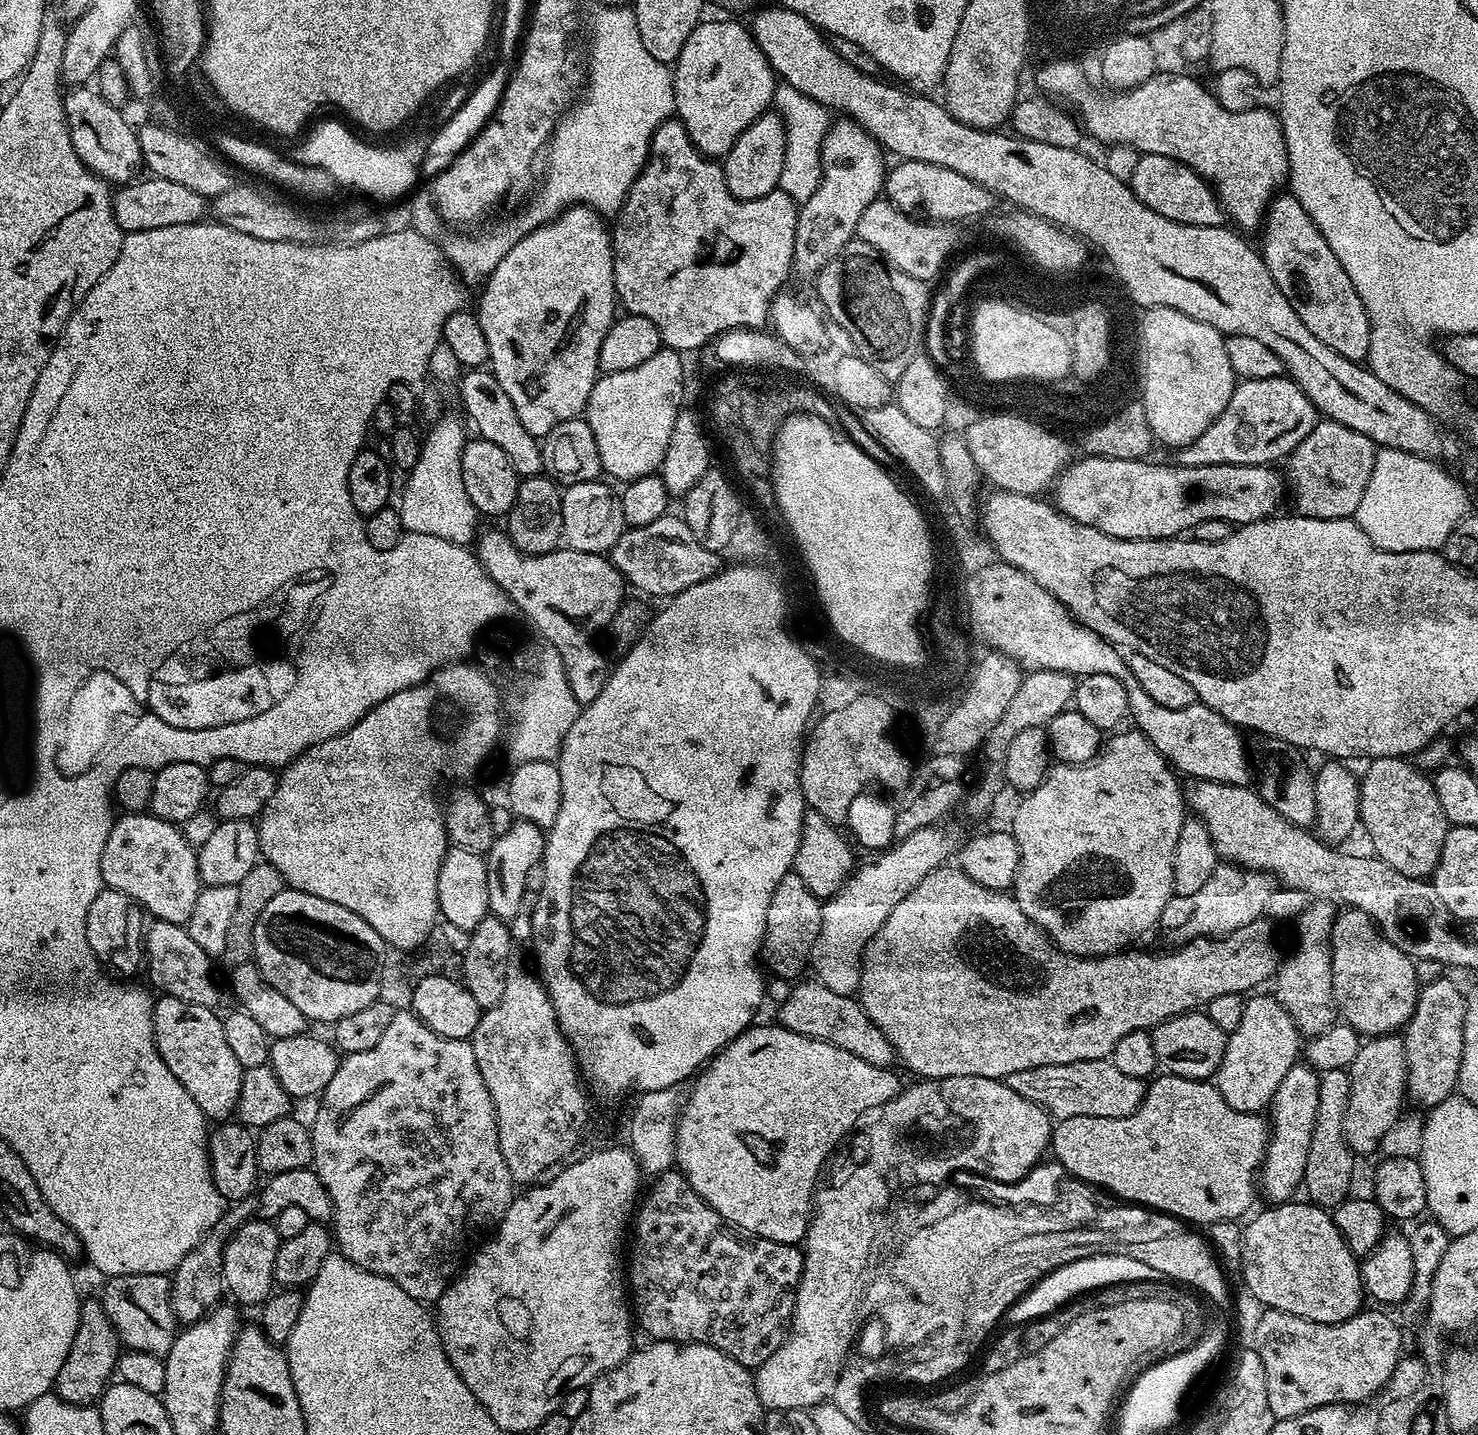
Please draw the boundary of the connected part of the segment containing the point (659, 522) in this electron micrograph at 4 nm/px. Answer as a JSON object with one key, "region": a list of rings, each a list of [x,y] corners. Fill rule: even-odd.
{"region":[[[665,514],[644,527],[627,527],[608,556],[625,581],[652,596],[671,598],[682,590],[715,576],[722,567],[721,555],[707,550],[696,539],[683,517]]]}

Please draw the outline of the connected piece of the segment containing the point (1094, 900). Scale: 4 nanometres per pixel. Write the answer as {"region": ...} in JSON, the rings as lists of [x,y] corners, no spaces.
{"region":[[[1135,730],[1117,731],[1103,741],[1102,747],[1094,758],[1085,764],[1053,763],[1044,775],[1044,780],[1023,797],[1024,800],[1016,808],[1012,816],[1010,831],[1012,837],[1018,842],[1020,865],[1016,881],[1013,882],[1010,892],[1016,897],[1018,906],[1030,922],[1034,922],[1055,942],[1058,948],[1069,952],[1071,956],[1111,956],[1113,952],[1125,951],[1143,932],[1155,929],[1158,925],[1158,914],[1162,914],[1162,906],[1174,895],[1172,891],[1172,878],[1174,872],[1174,846],[1178,842],[1178,830],[1182,830],[1186,819],[1186,796],[1180,792],[1181,781],[1172,765],[1167,764],[1154,750],[1154,746],[1140,732]]]}

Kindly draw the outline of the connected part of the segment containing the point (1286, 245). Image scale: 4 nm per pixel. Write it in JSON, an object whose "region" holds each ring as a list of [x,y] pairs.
{"region":[[[1291,194],[1276,195],[1264,216],[1263,232],[1264,241],[1258,244],[1258,251],[1266,262],[1266,270],[1270,270],[1271,277],[1294,306],[1310,334],[1351,361],[1365,361],[1370,348],[1369,316],[1365,304],[1342,262],[1338,262],[1338,254],[1330,250],[1310,214],[1302,210],[1302,202]]]}

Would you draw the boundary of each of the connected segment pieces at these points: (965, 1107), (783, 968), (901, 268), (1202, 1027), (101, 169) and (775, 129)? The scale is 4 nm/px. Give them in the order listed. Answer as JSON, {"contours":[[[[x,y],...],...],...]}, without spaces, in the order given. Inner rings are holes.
{"contours":[[[[951,1076],[941,1080],[921,1079],[919,1082],[912,1083],[916,1084],[910,1085],[909,1088],[907,1085],[890,1102],[886,1102],[882,1106],[874,1106],[870,1110],[866,1110],[866,1114],[862,1114],[862,1118],[857,1122],[854,1131],[843,1141],[839,1151],[831,1157],[830,1163],[826,1168],[826,1175],[819,1181],[814,1197],[814,1211],[811,1220],[808,1221],[808,1235],[802,1241],[804,1269],[802,1270],[800,1285],[796,1291],[796,1305],[792,1315],[792,1327],[789,1328],[788,1337],[782,1342],[782,1346],[778,1346],[778,1350],[774,1350],[774,1354],[770,1354],[770,1358],[766,1358],[766,1362],[762,1362],[760,1367],[755,1369],[754,1372],[758,1398],[764,1403],[765,1409],[785,1413],[795,1408],[812,1410],[816,1405],[825,1403],[831,1397],[832,1391],[835,1389],[835,1383],[838,1382],[839,1374],[846,1365],[845,1356],[842,1354],[839,1345],[835,1340],[834,1342],[832,1340],[834,1337],[837,1339],[848,1333],[848,1324],[844,1324],[844,1288],[848,1288],[848,1292],[852,1292],[852,1288],[856,1288],[856,1272],[860,1272],[860,1264],[864,1264],[864,1248],[868,1248],[871,1215],[877,1213],[877,1208],[885,1204],[885,1199],[894,1191],[892,1183],[895,1180],[901,1180],[904,1184],[936,1184],[935,1186],[940,1186],[945,1182],[951,1181],[957,1174],[968,1172],[986,1176],[1000,1183],[1013,1184],[1027,1175],[1036,1165],[1040,1164],[1049,1151],[1054,1124],[1048,1113],[1043,1108],[1039,1108],[1034,1102],[1022,1098],[1022,1094],[1010,1090],[1010,1086],[1005,1081],[995,1080],[994,1078],[978,1078],[977,1076]]],[[[795,871],[787,872],[778,882],[774,894],[770,898],[770,906],[766,910],[766,930],[764,931],[764,942],[762,945],[762,960],[768,963],[768,968],[772,971],[773,977],[789,982],[795,981],[800,971],[809,967],[812,953],[816,950],[816,939],[818,930],[822,926],[822,910],[820,905],[821,897],[816,896],[810,890],[806,890],[806,882],[798,878]]],[[[878,198],[862,210],[862,218],[858,218],[855,239],[866,242],[874,250],[880,252],[881,257],[891,267],[908,276],[913,276],[925,282],[940,272],[940,267],[948,260],[952,247],[956,244],[956,232],[951,223],[927,222],[916,220],[915,215],[900,212],[887,198]]],[[[1207,1011],[1183,1012],[1166,1022],[1162,1022],[1150,1032],[1154,1042],[1156,1063],[1165,1073],[1211,1081],[1222,1066],[1222,1054],[1226,1054],[1228,1033],[1218,1030],[1215,1022],[1210,1022]]],[[[76,86],[65,91],[64,115],[68,122],[68,133],[74,142],[78,158],[82,158],[89,172],[101,176],[109,185],[123,186],[137,179],[136,171],[142,168],[142,150],[137,129],[102,94],[92,86]]],[[[774,110],[763,112],[762,115],[730,146],[727,156],[723,157],[722,167],[724,170],[724,181],[730,190],[730,194],[735,200],[760,200],[763,196],[771,196],[779,189],[780,179],[782,178],[782,158],[786,156],[786,130],[782,118]]]]}

